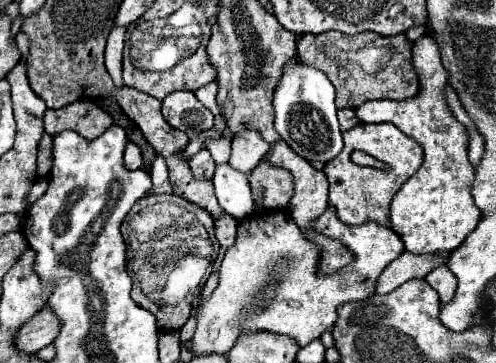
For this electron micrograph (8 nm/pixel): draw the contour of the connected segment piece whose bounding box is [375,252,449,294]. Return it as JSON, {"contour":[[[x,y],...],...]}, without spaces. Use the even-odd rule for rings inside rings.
{"contour":[[[403,252],[399,258],[395,258],[383,270],[383,274],[379,276],[375,292],[377,294],[389,294],[389,292],[393,292],[395,288],[399,288],[401,284],[405,284],[411,278],[417,278],[417,276],[425,278],[431,270],[445,264],[447,258],[449,258],[449,254],[433,258],[433,256],[415,256],[415,254]]]}

